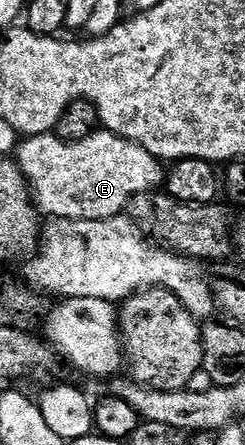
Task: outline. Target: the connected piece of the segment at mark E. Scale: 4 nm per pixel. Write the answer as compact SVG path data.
M99 129L84 137L84 141L75 143L65 143L56 133L31 135L19 142L16 162L26 174L26 182L39 212L54 219L111 219L129 208L130 199L136 197L136 193L153 191L164 183L164 167L155 155L148 153L148 149L139 143L105 129Z

